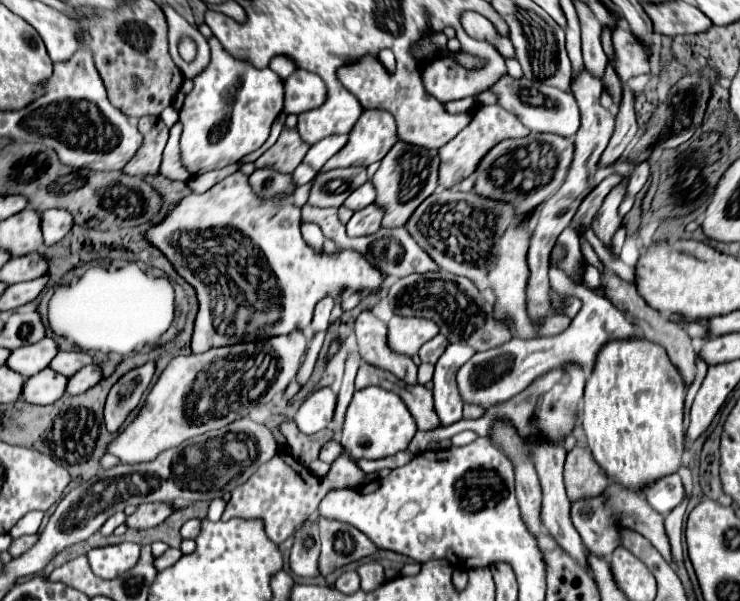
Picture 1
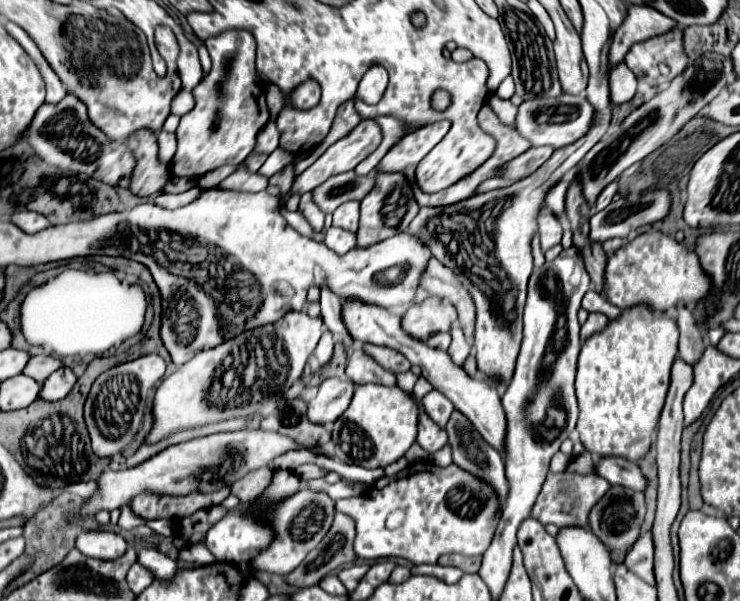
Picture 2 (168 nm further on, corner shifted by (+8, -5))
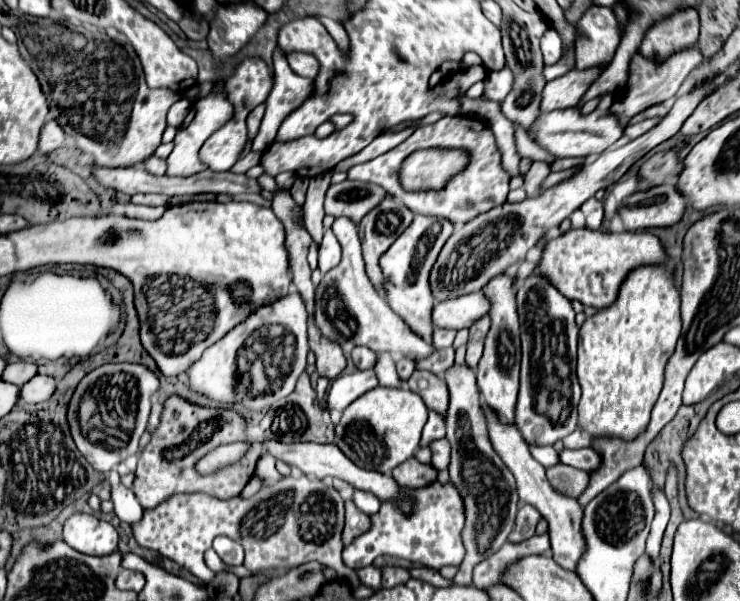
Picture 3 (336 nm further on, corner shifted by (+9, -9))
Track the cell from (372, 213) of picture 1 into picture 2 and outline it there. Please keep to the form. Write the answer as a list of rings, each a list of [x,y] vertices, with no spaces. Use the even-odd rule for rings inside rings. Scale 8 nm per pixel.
[[[329,227],[325,231],[325,245],[331,247],[335,253],[347,253],[349,249],[353,249],[355,243],[355,233],[343,231],[341,227]]]

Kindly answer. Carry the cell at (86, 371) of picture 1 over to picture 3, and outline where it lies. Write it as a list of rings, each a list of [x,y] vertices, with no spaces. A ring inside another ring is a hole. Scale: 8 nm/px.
[[[34,375],[34,379],[30,379],[30,383],[24,383],[20,387],[20,399],[24,403],[40,403],[40,401],[46,401],[54,393],[54,387],[56,387],[56,381],[52,377]]]

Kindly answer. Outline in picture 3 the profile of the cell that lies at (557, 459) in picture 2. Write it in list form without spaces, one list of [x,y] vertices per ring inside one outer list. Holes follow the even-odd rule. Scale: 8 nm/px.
[[[530,445],[530,453],[544,467],[550,467],[550,465],[556,465],[558,463],[558,453],[550,445]]]

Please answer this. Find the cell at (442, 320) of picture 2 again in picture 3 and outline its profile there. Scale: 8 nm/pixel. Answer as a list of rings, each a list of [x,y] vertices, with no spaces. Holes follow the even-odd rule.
[[[470,293],[456,299],[448,299],[434,305],[434,325],[448,329],[464,329],[476,323],[476,319],[490,313],[490,299],[486,293]]]

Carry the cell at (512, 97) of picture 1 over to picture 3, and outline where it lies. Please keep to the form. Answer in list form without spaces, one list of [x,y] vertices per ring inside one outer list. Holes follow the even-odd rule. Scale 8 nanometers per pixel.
[[[605,92],[601,94],[601,103],[596,107],[596,111],[588,115],[580,115],[580,109],[562,109],[562,111],[550,111],[550,113],[540,113],[534,133],[536,133],[536,143],[544,147],[548,153],[554,157],[592,157],[600,155],[608,147],[612,147],[620,137],[622,137],[622,127],[618,121],[608,115],[608,107],[612,103],[612,94]]]

